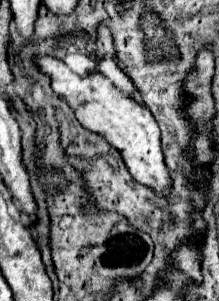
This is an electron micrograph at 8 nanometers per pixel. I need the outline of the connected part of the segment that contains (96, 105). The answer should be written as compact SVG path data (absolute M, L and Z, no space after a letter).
M38 56L34 60L36 68L50 78L52 90L68 102L72 112L76 114L78 122L94 132L100 134L110 146L114 146L128 172L144 186L150 186L154 192L166 196L172 180L168 178L168 168L164 164L164 154L160 148L160 128L152 116L152 112L146 108L146 104L132 100L126 96L120 88L116 88L104 74L99 71L89 73L86 78L74 74L62 60L54 56Z

